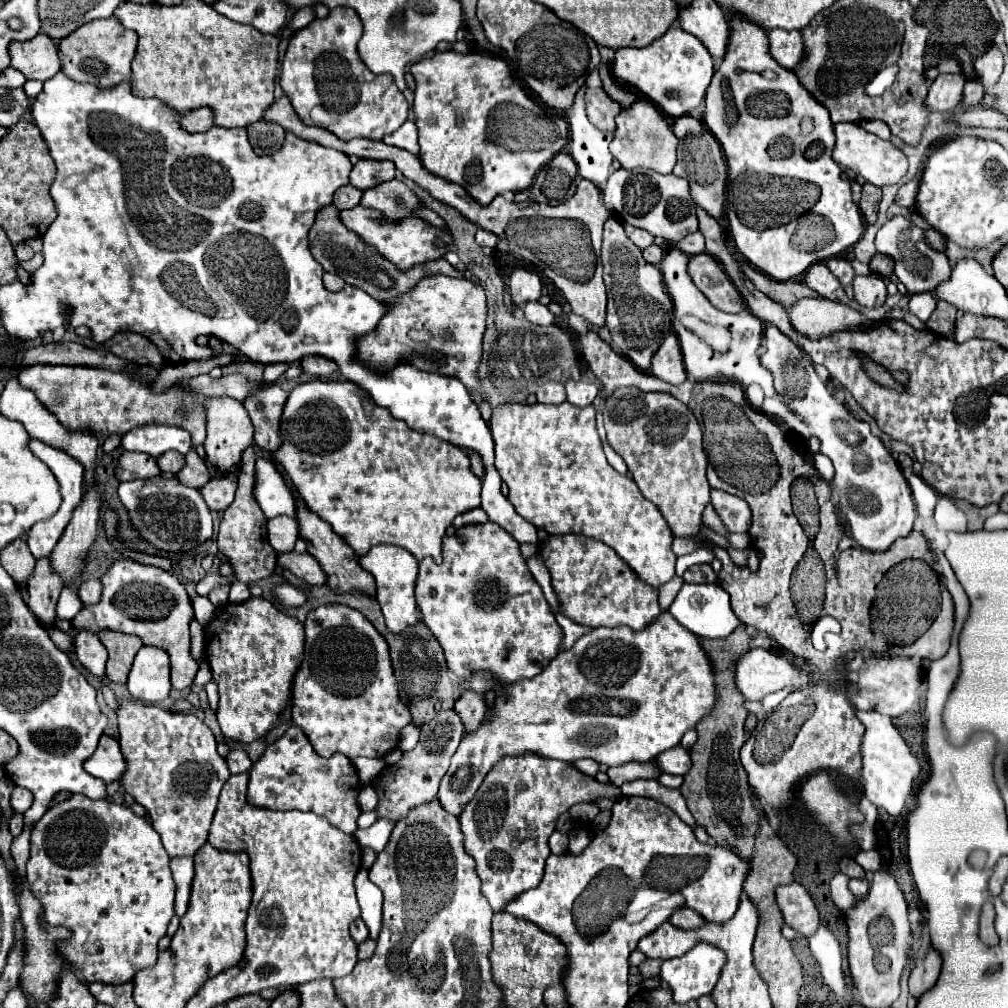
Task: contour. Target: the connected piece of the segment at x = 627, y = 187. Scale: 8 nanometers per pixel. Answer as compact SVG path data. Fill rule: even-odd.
M619 168L607 180L603 190L605 206L611 208L625 224L643 228L653 236L661 236L667 242L679 242L683 236L697 232L697 204L691 200L689 184L675 174L657 174L653 170L625 170Z

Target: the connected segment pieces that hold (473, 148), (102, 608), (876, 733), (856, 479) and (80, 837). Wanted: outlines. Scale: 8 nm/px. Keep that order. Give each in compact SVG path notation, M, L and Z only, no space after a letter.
M435 52L431 58L413 64L411 74L417 84L413 112L419 130L419 158L423 168L447 182L463 186L467 194L483 206L491 204L491 200L503 192L527 190L539 168L551 162L553 156L567 144L567 120L529 96L511 76L511 70L503 58L475 52Z
M123 558L117 560L107 574L101 578L103 592L101 599L91 606L85 606L73 620L77 632L89 630L99 634L119 626L125 634L135 634L143 640L145 646L163 648L169 654L171 670L187 672L195 670L195 658L191 656L191 638L189 638L189 620L191 620L191 600L185 592L185 586L177 578L161 568L139 564L137 560Z
M857 710L857 718L863 722L865 733L861 744L863 758L863 792L871 804L885 810L889 816L899 816L907 796L913 792L913 780L919 776L919 762L911 754L909 746L901 738L901 734L891 724L889 716L879 712L861 712Z
M775 326L765 328L765 344L761 364L773 374L775 390L783 402L803 418L813 436L819 438L819 452L825 454L833 466L833 484L839 490L839 508L845 514L851 536L865 550L883 552L897 538L907 536L915 522L915 500L901 474L899 464L891 458L883 442L871 434L869 424L857 420L845 404L841 404L829 386L817 376L811 358Z
M73 794L69 800L55 804L33 826L27 884L43 906L43 922L63 926L71 932L57 948L85 982L125 984L141 968L153 966L157 960L157 942L165 936L167 924L175 914L175 884L169 870L169 856L149 820L135 816L123 804L91 800L83 794Z

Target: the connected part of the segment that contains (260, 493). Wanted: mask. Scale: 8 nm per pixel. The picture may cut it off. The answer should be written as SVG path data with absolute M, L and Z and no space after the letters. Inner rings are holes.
M257 458L253 496L267 518L275 518L281 514L295 516L297 504L289 490L289 484L269 458Z

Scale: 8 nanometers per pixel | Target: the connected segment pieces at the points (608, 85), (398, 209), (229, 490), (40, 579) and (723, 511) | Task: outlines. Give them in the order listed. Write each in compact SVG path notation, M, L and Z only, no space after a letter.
M609 64L601 66L599 72L601 72L601 80L603 80L603 90L605 90L615 102L619 102L621 108L629 108L635 100L639 100L639 94L637 94L637 92L633 92L633 90L629 90L627 86L619 84L619 82L611 76Z
M389 180L365 190L359 204L381 212L381 218L387 224L415 216L415 210L421 206L417 196L399 180Z
M223 476L223 478L211 478L203 488L201 488L201 496L207 502L209 510L221 512L227 510L235 498L235 490L237 490L237 476Z
M39 558L33 574L27 580L29 588L29 608L41 618L45 624L53 624L55 620L55 604L61 594L63 582L61 576L53 570L49 558Z
M711 490L711 504L729 532L747 532L751 528L749 504L723 490Z

